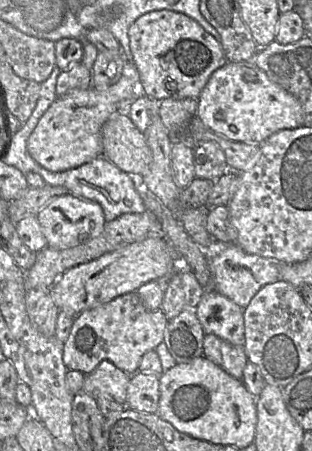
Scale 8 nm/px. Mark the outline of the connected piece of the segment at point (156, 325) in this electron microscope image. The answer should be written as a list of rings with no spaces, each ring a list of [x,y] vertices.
[[[137,291],[121,295],[106,304],[85,310],[75,317],[70,335],[64,343],[64,364],[68,370],[80,371],[86,375],[93,372],[102,361],[108,360],[127,374],[133,375],[139,371],[143,355],[155,350],[161,342],[164,342],[168,321],[161,308],[156,311],[148,310]]]

